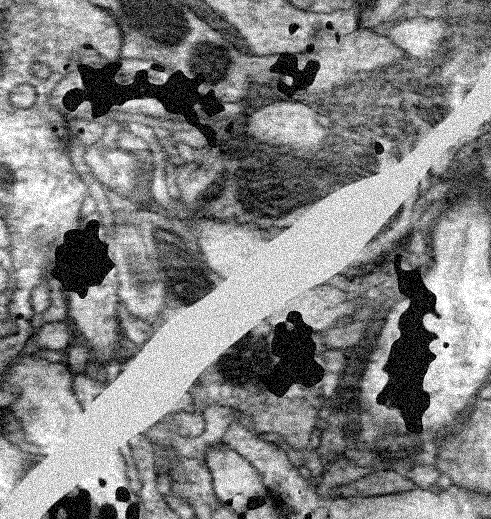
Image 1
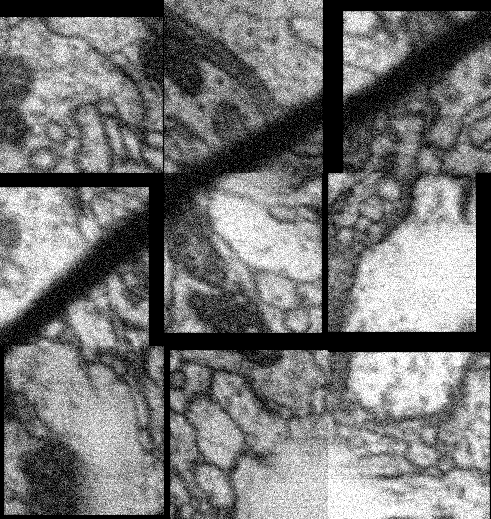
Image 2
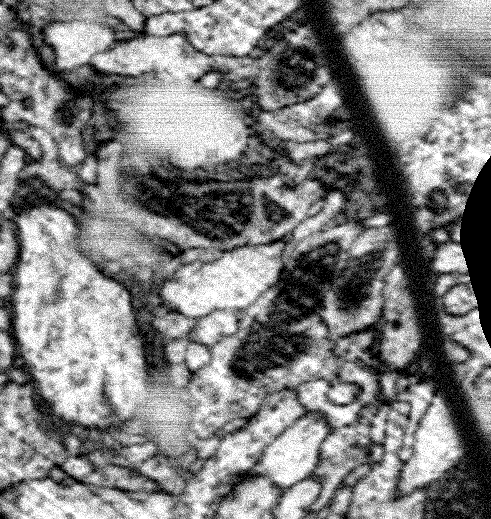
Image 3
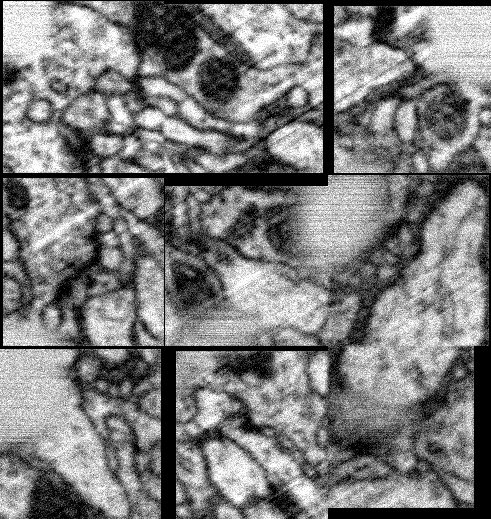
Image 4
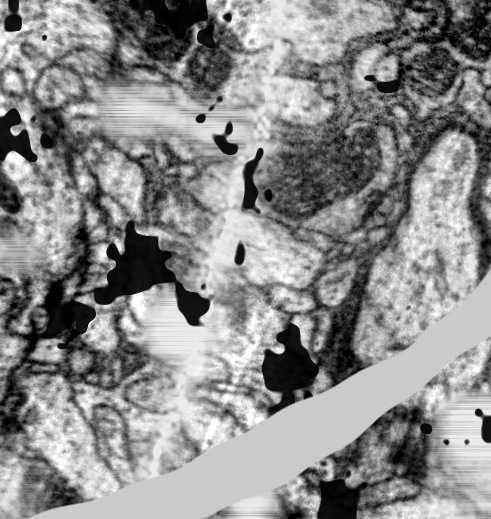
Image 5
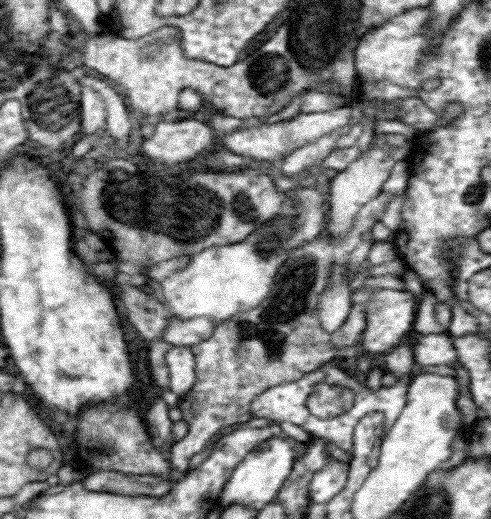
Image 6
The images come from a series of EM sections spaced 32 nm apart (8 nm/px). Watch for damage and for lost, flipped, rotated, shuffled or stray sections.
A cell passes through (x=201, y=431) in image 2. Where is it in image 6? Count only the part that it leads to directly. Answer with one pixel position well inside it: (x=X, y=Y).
(x=253, y=484)

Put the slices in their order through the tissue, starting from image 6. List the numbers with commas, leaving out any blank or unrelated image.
6, 5, 4, 1, 3, 2

